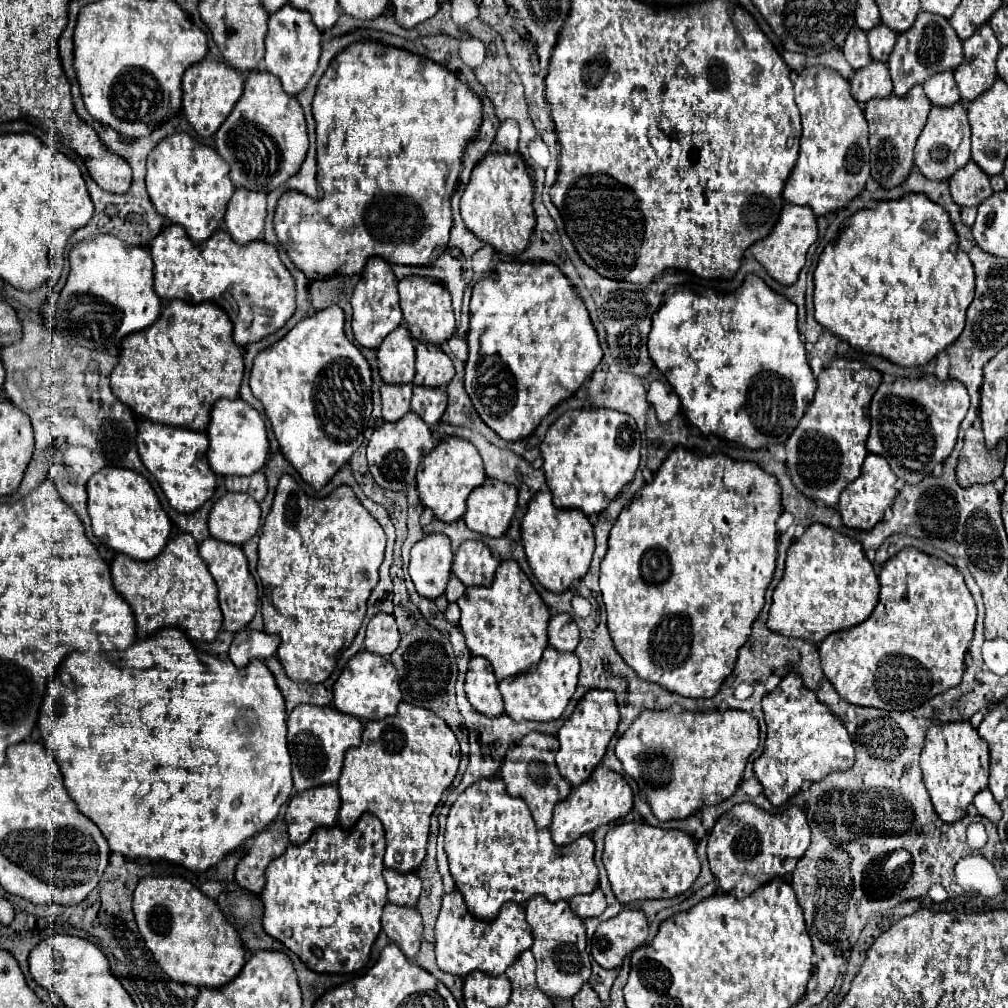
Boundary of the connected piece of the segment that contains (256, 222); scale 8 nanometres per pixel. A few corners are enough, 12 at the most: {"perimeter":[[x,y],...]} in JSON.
{"perimeter":[[237,188],[225,228],[237,244],[261,238],[265,194]]}

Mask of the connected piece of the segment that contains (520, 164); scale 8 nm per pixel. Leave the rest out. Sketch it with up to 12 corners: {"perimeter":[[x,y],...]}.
{"perimeter":[[487,154],[461,196],[465,226],[503,254],[535,228],[521,154]]}

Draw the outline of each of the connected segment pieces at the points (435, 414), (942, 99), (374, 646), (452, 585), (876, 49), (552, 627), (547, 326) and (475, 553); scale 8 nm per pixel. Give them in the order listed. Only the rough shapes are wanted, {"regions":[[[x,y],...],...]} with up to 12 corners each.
{"regions":[[[413,386],[411,412],[435,426],[447,408],[443,388]],[[953,72],[931,76],[923,90],[933,106],[961,102]],[[377,614],[367,624],[365,648],[389,656],[399,646],[391,614]],[[451,576],[447,590],[449,602],[457,602],[465,592],[455,576]],[[885,24],[867,32],[871,58],[887,62],[897,34]],[[569,614],[549,620],[549,644],[573,652],[579,628]],[[501,262],[471,296],[465,390],[527,438],[603,358],[569,280]],[[463,542],[453,574],[465,586],[489,586],[499,560],[483,542]]]}

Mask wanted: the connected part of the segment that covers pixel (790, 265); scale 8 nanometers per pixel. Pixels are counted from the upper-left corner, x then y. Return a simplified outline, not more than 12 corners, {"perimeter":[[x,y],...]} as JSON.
{"perimeter":[[785,204],[751,254],[773,280],[797,282],[817,240],[811,208]]}

